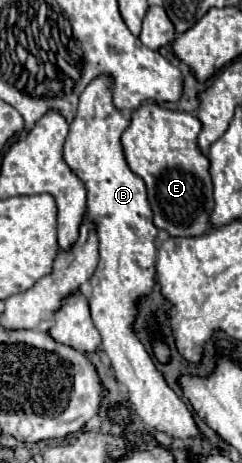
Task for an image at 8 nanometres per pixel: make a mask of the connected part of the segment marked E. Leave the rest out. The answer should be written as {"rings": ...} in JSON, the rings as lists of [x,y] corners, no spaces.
{"rings":[[[149,101],[131,115],[131,125],[121,135],[131,171],[147,185],[153,223],[171,237],[199,237],[211,231],[215,199],[209,159],[197,143],[201,129],[203,123],[195,115],[185,111],[169,111]]]}

